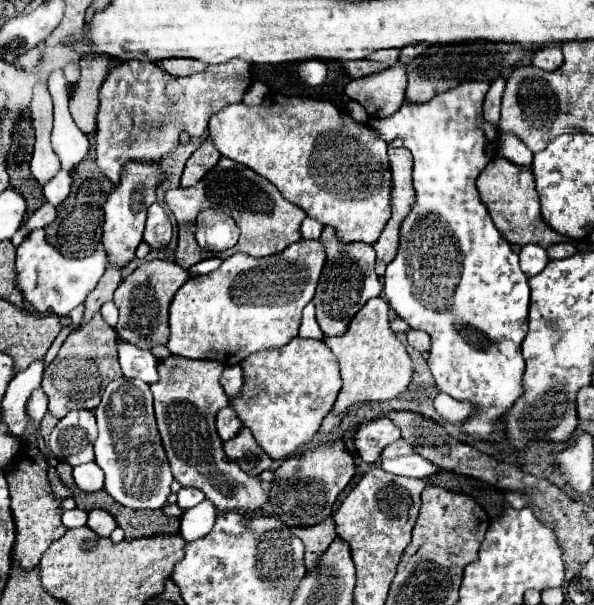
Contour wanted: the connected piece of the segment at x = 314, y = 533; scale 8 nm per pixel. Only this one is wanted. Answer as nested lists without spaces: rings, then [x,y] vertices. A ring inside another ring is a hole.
[[[326,519],[324,523],[318,523],[318,525],[312,525],[312,527],[290,527],[294,531],[294,535],[298,535],[304,545],[306,545],[306,569],[312,571],[320,557],[324,555],[326,547],[336,539],[336,531],[334,531],[334,523],[332,519]]]

